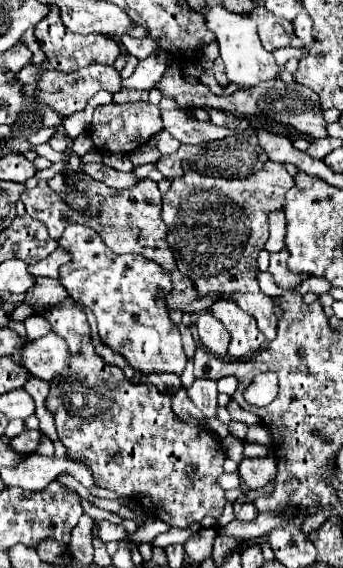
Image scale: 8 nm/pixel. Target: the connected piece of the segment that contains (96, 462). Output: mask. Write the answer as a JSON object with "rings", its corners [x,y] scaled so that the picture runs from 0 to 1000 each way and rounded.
{"rings":[[[155,544],[125,551],[125,558],[149,572],[149,583],[190,597],[207,621],[195,646],[149,667],[149,688],[131,702],[131,717],[160,734],[172,773],[195,790],[190,801],[259,822],[289,857],[405,886],[434,907],[499,928],[551,928],[557,921],[580,921],[598,907],[638,910],[656,893],[650,861],[633,850],[656,812],[656,794],[638,773],[621,762],[615,769],[609,762],[603,769],[586,769],[586,752],[516,741],[499,724],[499,699],[475,699],[475,692],[464,692],[446,678],[388,674],[347,646],[312,643],[265,607],[259,569],[236,544]]]}

